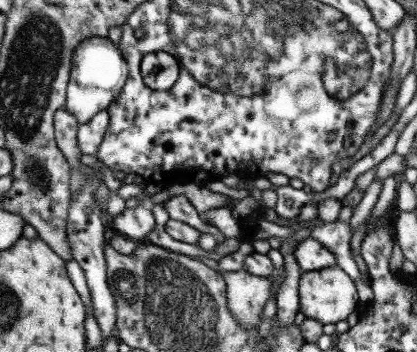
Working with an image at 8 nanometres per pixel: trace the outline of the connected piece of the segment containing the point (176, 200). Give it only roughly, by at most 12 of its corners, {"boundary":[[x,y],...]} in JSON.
{"boundary":[[185,194],[164,203],[170,219],[226,240],[216,226],[205,224]]}

